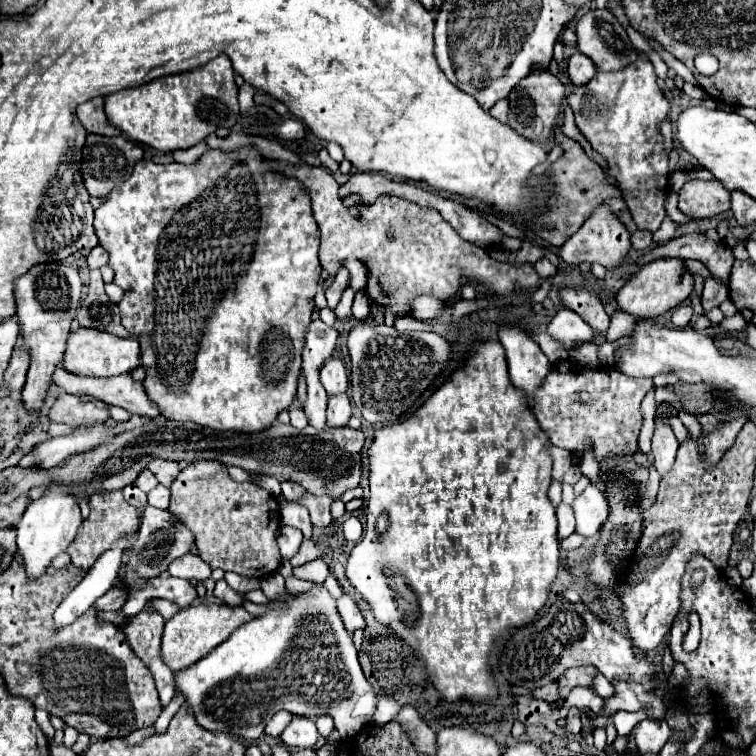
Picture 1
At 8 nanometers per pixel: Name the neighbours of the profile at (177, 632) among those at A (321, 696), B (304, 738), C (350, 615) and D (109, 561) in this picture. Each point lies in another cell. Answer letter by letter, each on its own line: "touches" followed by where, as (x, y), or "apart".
A: touches (215, 647)
B: apart
C: apart
D: apart

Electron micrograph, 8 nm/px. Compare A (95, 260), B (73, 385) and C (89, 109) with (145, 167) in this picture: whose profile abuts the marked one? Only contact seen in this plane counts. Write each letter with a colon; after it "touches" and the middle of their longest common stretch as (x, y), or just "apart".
A: touches (106, 251)
B: touches (150, 398)
C: apart

